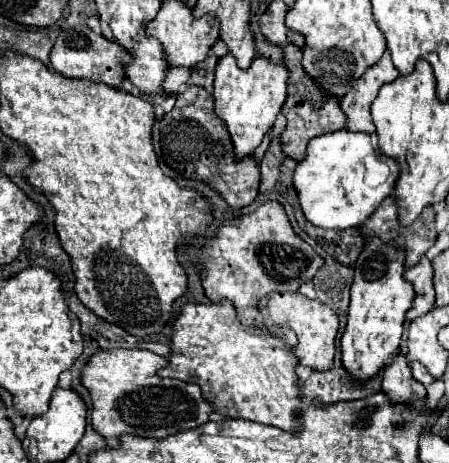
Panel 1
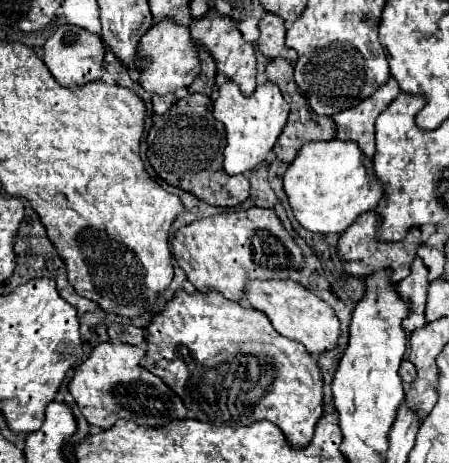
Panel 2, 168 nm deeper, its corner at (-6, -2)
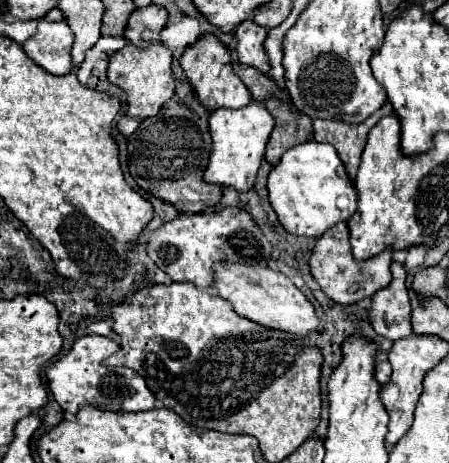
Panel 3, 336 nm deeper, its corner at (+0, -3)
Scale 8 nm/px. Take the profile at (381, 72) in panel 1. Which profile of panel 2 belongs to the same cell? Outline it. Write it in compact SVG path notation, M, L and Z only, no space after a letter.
M391 77L383 87L379 87L369 99L361 101L357 107L341 111L333 115L337 125L337 139L355 141L359 149L363 149L365 157L373 157L375 153L375 119L391 101L399 95L399 85Z

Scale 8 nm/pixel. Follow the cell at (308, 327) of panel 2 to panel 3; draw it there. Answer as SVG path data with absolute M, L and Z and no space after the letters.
M221 262L217 266L215 290L221 298L229 300L239 316L245 316L261 326L289 332L299 338L307 338L319 332L319 318L307 296L281 272L261 266L245 266L233 262Z

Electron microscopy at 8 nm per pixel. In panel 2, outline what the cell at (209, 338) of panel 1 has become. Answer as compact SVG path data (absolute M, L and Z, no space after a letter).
M179 289L165 309L151 317L145 331L147 349L139 365L161 377L181 397L193 419L215 427L251 425L265 419L277 425L293 447L309 445L315 425L323 415L321 369L301 343L279 335L263 313L253 307L243 307L237 301L229 301L215 291L187 293Z

